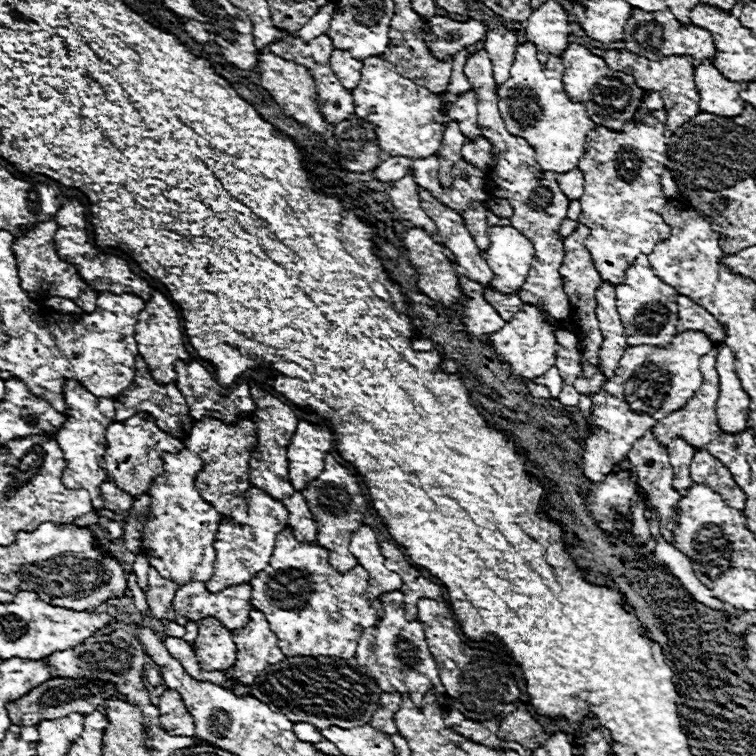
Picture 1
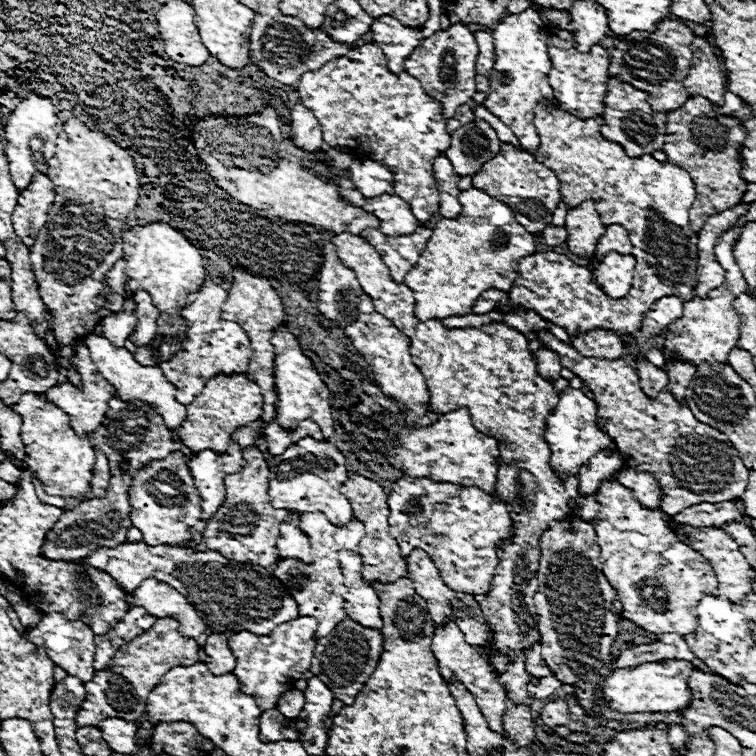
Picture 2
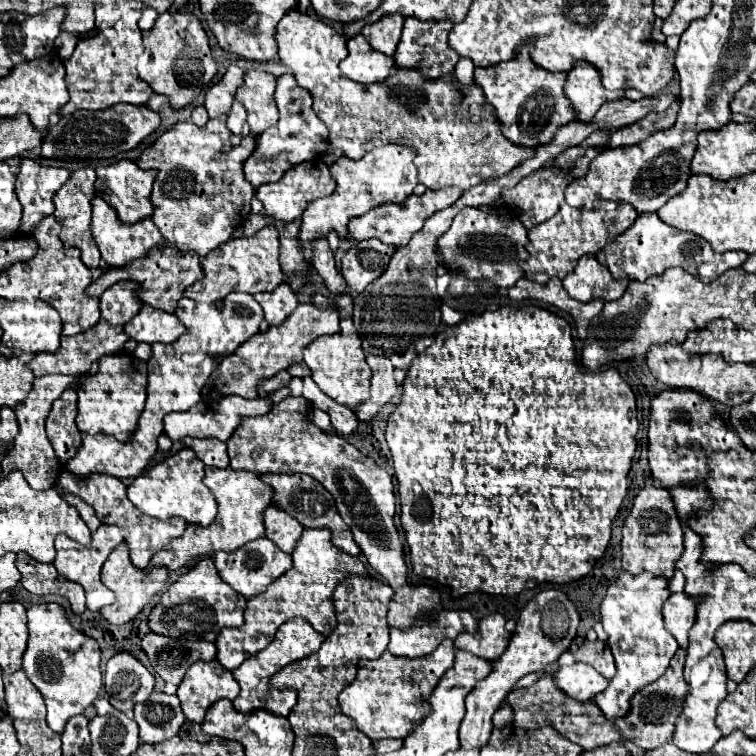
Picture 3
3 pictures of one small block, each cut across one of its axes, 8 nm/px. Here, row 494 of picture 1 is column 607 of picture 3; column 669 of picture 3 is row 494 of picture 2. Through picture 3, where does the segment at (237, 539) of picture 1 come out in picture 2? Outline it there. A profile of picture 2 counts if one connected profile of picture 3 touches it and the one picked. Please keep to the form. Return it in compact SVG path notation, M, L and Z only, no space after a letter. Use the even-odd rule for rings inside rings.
M254 446L244 450L242 472L224 478L226 498L220 510L206 522L204 542L214 546L216 552L224 554L228 560L252 562L262 568L270 568L274 562L280 560L276 540L280 536L280 524L288 516L288 510L276 510L268 502L268 478L270 478L268 464L262 458L262 452Z

